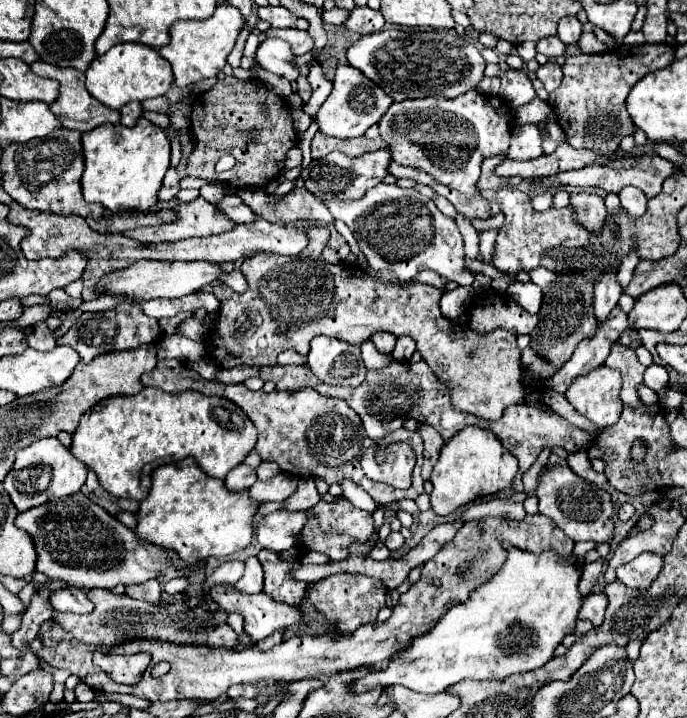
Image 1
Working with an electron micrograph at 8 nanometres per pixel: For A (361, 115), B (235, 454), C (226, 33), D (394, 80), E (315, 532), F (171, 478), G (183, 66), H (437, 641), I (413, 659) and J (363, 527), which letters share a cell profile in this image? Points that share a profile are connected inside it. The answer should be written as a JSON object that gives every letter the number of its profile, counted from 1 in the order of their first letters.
{"A":1,"B":2,"C":3,"D":4,"E":5,"F":6,"G":3,"H":7,"I":7,"J":5}

